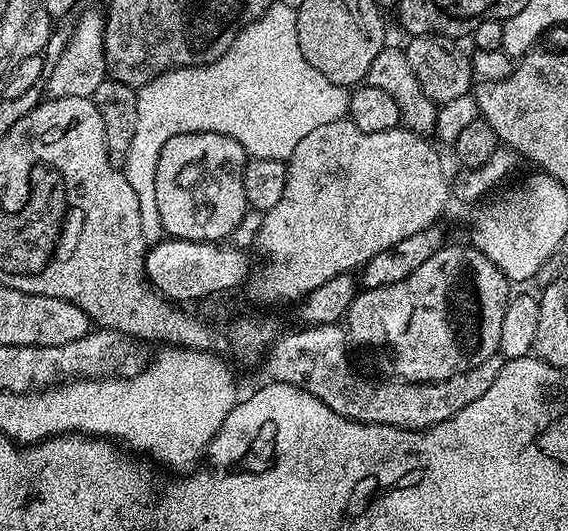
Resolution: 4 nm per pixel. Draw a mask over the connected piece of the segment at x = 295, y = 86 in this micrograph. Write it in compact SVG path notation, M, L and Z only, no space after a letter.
M273 2L262 18L243 25L230 50L213 64L170 68L138 91L148 92L148 85L156 88L156 84L164 84L164 104L172 104L172 128L180 128L180 134L191 133L188 124L176 120L184 116L184 104L192 104L192 112L200 116L200 132L213 131L228 116L228 136L258 160L287 161L306 134L348 114L349 89L339 88L302 58L296 9L287 2Z

